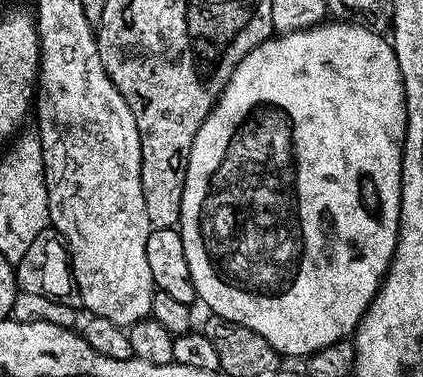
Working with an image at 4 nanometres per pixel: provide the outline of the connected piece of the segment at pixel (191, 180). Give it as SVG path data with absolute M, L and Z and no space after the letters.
M339 18L296 32L275 34L249 50L228 78L219 101L212 106L201 130L197 130L185 174L185 190L177 227L185 246L185 262L189 262L196 297L204 300L214 315L241 326L249 326L249 330L261 334L261 338L265 338L265 342L269 342L283 358L306 358L354 333L359 319L366 314L371 300L379 293L383 275L395 257L395 247L399 241L403 143L407 137L407 99L401 66L397 62L392 41L382 31L376 31L363 22L350 24L347 20L350 19Z

